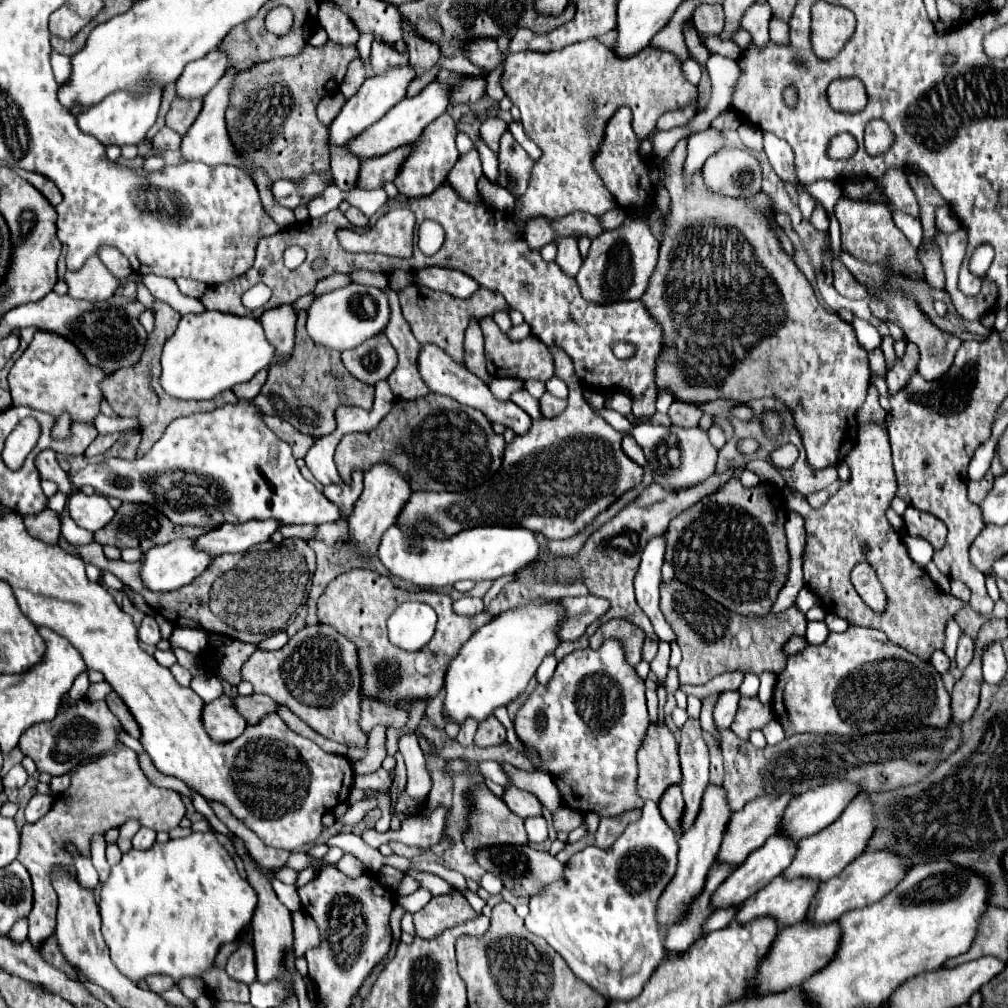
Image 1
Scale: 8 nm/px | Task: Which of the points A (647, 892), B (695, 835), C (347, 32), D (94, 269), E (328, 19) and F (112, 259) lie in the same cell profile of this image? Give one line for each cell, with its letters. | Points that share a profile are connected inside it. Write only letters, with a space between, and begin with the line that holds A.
A
B
C E
D
F

